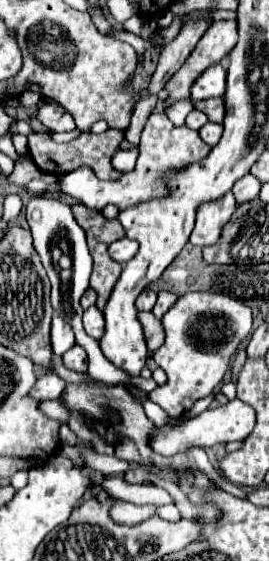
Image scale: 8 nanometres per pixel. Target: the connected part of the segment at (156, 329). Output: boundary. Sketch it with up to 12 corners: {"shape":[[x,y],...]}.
{"shape":[[139,313],[147,349],[157,351],[165,337],[153,313]]}

